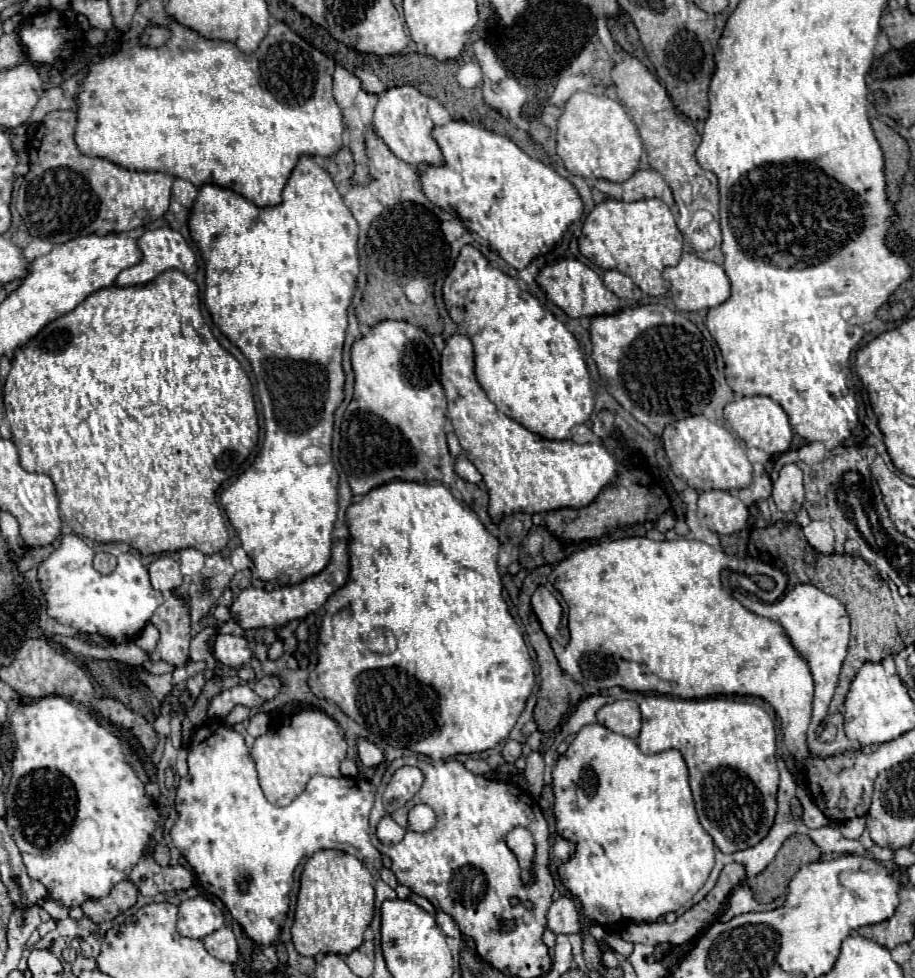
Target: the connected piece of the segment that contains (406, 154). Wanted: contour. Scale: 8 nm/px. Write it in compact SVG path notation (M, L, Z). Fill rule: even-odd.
M399 86L391 88L385 94L381 94L377 106L375 106L375 118L373 126L379 138L389 146L389 150L407 164L423 164L423 166L443 166L443 154L439 150L437 140L433 138L433 120L427 112L429 98L423 96L413 86Z

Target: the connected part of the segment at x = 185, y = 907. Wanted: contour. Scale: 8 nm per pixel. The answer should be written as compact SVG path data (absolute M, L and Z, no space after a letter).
M197 896L179 904L177 932L201 940L223 926L223 912L209 900Z

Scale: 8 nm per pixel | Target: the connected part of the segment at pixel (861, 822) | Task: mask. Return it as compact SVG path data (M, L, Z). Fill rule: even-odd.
M853 818L853 820L847 820L841 824L841 834L845 838L857 840L863 830L865 830L865 818Z

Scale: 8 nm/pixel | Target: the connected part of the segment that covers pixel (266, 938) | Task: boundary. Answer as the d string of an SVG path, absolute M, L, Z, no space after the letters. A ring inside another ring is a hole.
M225 724L201 726L189 744L189 774L181 778L177 786L177 822L171 828L171 840L183 854L189 866L195 870L197 880L209 892L213 892L231 912L231 916L243 926L245 934L267 948L279 940L281 928L289 912L289 892L293 888L293 872L303 856L311 856L321 848L337 848L359 858L369 870L381 870L381 854L371 844L369 836L369 812L373 808L375 784L363 778L329 778L313 776L289 806L279 808L267 802L257 782L255 762L243 742L243 736Z

